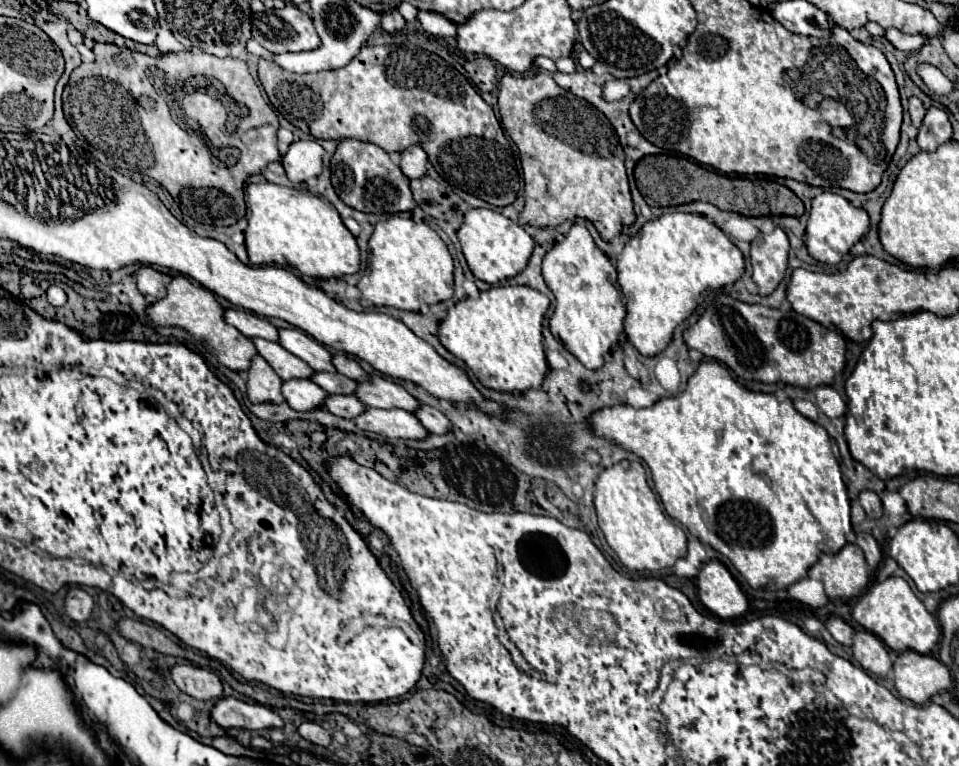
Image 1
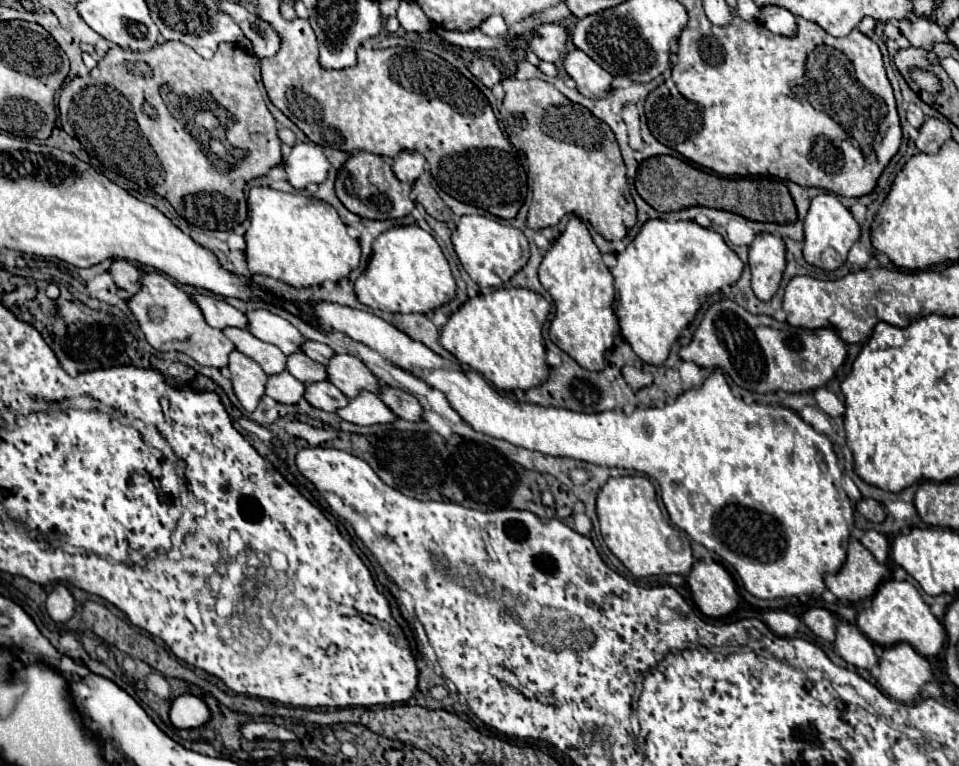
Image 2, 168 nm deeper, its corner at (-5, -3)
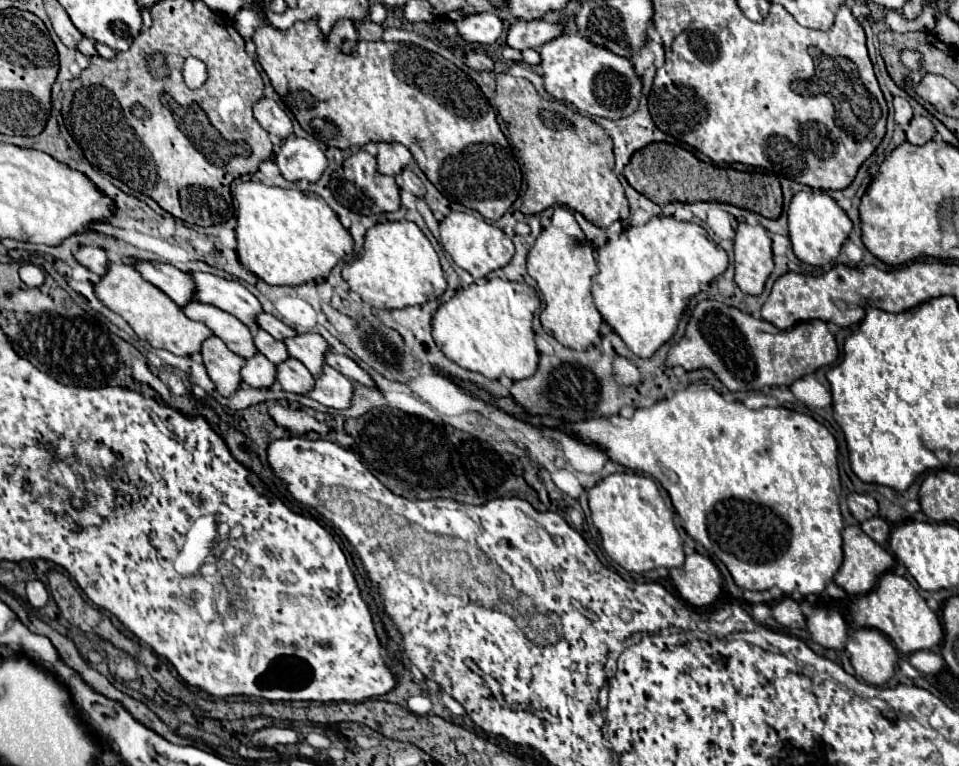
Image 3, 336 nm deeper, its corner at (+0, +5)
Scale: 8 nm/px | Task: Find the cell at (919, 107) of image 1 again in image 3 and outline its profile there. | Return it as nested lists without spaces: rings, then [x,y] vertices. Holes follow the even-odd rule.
[[[894,97],[894,119],[900,125],[906,125],[912,119],[912,107],[902,97]]]

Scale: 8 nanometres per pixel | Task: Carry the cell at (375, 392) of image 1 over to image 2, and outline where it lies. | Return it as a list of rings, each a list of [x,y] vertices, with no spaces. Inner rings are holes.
[[[335,355],[329,365],[327,373],[331,383],[341,389],[349,399],[357,397],[361,391],[381,393],[381,381],[371,373],[371,369],[353,355]]]

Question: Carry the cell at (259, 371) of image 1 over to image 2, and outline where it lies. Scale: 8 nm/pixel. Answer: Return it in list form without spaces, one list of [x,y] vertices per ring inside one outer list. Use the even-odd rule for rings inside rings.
[[[233,351],[229,355],[229,371],[233,389],[243,403],[243,407],[251,413],[257,409],[257,403],[265,395],[265,371],[261,371],[261,365],[247,355],[241,355],[239,351]]]

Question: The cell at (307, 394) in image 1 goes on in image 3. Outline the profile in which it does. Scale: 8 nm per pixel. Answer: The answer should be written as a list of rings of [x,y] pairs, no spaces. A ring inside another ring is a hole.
[[[256,353],[252,359],[246,359],[244,367],[240,369],[240,377],[250,387],[270,387],[276,381],[276,365],[264,359],[264,355]]]

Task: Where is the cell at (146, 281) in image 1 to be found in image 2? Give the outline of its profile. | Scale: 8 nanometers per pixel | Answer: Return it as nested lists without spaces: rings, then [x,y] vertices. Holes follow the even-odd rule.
[[[123,259],[113,261],[109,273],[113,275],[115,283],[117,283],[123,291],[127,291],[127,297],[131,297],[131,295],[135,295],[137,291],[141,291],[141,275],[143,275],[143,273],[141,273],[141,269],[135,267],[133,263],[123,261]]]

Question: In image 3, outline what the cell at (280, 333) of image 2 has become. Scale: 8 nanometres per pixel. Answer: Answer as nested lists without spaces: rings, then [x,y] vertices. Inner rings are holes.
[[[190,271],[188,275],[194,281],[194,299],[216,305],[218,309],[238,317],[244,325],[258,329],[254,317],[262,313],[262,307],[244,285],[202,271]]]

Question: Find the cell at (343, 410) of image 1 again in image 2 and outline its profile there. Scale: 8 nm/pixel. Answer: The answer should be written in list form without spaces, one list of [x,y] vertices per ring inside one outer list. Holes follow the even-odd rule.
[[[309,383],[307,391],[305,391],[305,399],[323,411],[339,411],[341,407],[345,407],[345,403],[349,403],[349,399],[345,395],[341,395],[341,391],[337,391],[337,387],[333,387],[333,383]]]

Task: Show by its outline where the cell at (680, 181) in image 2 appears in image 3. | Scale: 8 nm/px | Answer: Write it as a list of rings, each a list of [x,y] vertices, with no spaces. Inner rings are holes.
[[[650,143],[648,147],[632,155],[630,163],[624,167],[624,175],[638,193],[648,197],[656,205],[666,205],[672,201],[720,201],[760,213],[768,219],[776,219],[782,213],[782,189],[776,175],[760,171],[736,171],[732,167],[716,167],[712,163],[700,161],[692,151],[682,145]]]

